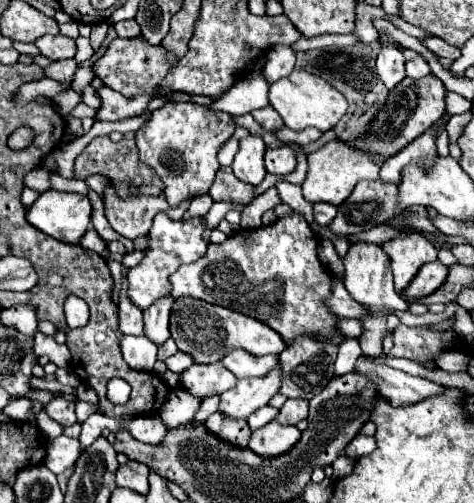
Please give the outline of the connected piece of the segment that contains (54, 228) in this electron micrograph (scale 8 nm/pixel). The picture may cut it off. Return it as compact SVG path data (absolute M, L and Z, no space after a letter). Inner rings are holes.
M47 189L27 211L27 221L63 243L79 243L91 225L91 203L85 195Z

